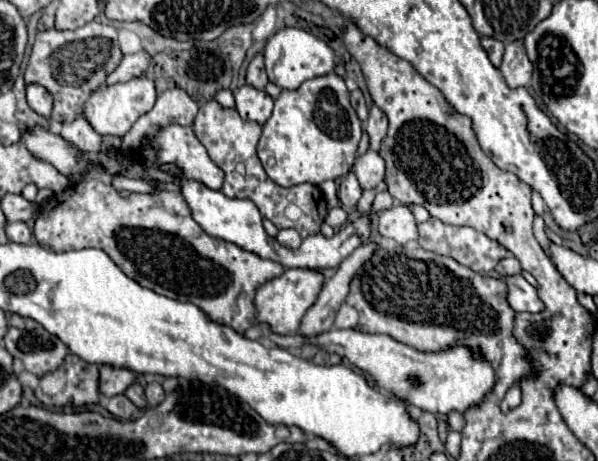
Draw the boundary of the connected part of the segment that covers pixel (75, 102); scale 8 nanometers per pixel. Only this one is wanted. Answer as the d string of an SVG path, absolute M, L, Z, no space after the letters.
M92 21L72 31L40 31L36 35L32 55L26 67L26 81L38 81L54 97L50 119L70 123L82 115L84 101L106 81L106 77L120 65L122 53L118 49L118 31L100 21Z

